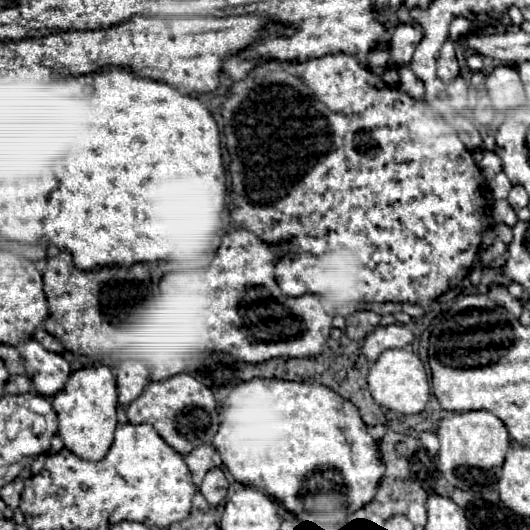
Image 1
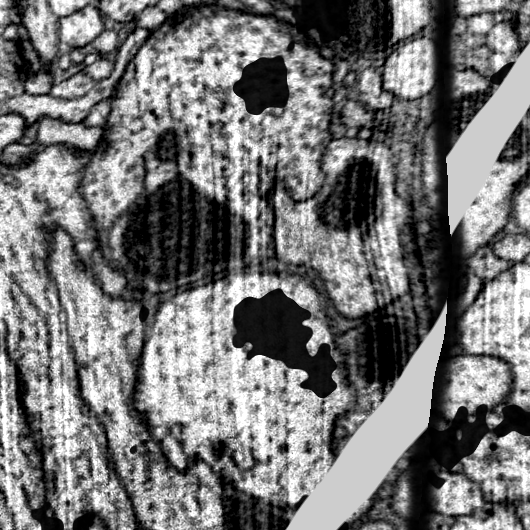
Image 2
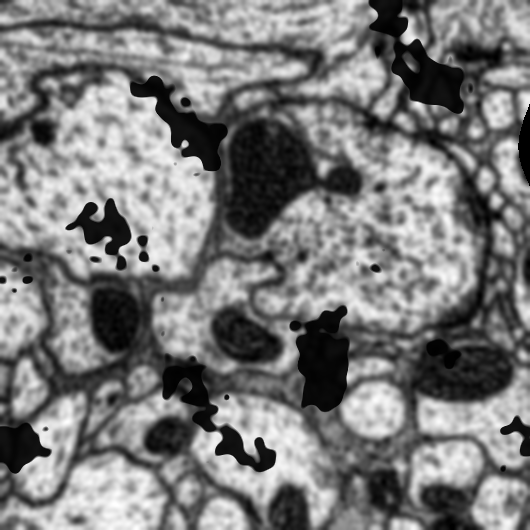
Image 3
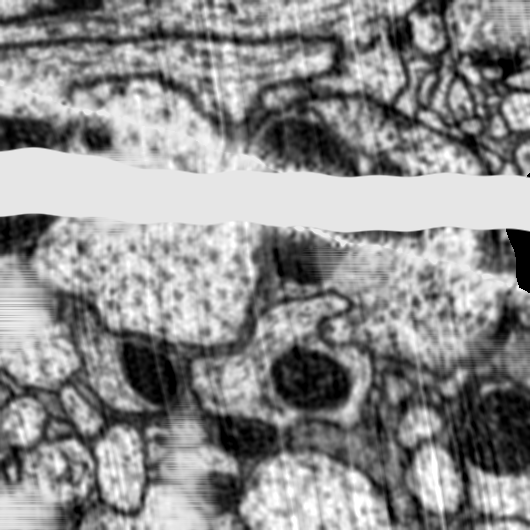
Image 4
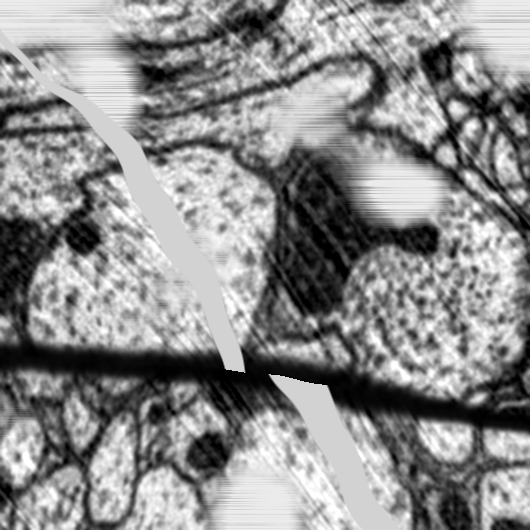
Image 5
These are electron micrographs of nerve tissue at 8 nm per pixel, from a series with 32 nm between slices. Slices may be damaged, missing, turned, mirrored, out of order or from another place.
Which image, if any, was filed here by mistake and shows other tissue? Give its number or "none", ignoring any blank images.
none

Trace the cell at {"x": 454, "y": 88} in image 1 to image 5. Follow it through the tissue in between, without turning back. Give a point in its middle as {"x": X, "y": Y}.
{"x": 518, "y": 197}

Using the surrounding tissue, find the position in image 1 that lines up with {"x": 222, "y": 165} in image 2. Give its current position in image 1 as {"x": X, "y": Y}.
{"x": 336, "y": 193}

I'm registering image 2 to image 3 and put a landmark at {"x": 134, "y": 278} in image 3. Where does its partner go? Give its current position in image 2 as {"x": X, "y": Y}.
{"x": 336, "y": 341}

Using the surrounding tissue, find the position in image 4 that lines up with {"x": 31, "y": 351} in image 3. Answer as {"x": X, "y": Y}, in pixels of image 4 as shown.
{"x": 69, "y": 383}

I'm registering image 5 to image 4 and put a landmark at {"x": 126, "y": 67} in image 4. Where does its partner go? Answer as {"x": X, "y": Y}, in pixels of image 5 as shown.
{"x": 169, "y": 138}

